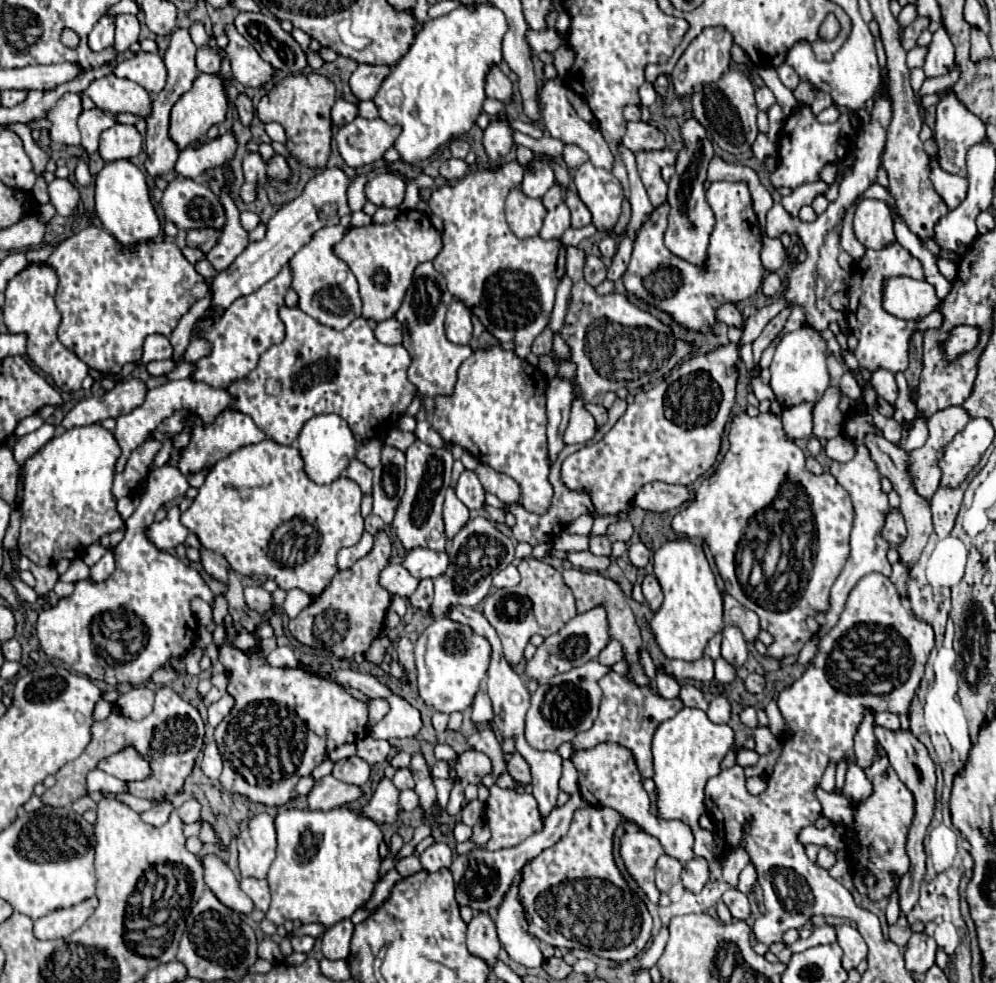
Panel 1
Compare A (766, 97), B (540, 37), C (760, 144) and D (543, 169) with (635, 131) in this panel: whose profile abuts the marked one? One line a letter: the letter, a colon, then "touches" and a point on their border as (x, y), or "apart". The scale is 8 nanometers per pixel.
A: apart
B: apart
C: apart
D: apart

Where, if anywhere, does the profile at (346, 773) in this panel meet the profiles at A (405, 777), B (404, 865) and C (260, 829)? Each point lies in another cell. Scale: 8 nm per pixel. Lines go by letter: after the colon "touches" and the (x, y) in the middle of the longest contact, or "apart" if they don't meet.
A: apart
B: apart
C: apart

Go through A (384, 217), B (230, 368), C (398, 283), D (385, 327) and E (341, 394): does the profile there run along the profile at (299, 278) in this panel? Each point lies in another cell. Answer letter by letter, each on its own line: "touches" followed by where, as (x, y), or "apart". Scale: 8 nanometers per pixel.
A: apart
B: touches (292, 274)
C: touches (350, 270)
D: apart
E: touches (321, 322)

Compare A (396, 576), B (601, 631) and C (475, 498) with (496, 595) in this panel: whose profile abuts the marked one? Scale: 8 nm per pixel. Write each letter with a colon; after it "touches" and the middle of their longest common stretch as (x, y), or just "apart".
A: apart
B: touches (562, 627)
C: apart

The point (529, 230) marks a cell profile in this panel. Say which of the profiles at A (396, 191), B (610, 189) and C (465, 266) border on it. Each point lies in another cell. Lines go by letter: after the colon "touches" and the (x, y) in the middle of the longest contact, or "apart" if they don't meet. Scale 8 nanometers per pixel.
A: apart
B: apart
C: touches (506, 219)

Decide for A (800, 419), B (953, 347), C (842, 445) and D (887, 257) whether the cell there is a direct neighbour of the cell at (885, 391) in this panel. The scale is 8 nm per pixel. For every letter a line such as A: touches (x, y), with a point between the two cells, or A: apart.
A: apart
B: apart
C: apart
D: touches (883, 369)

